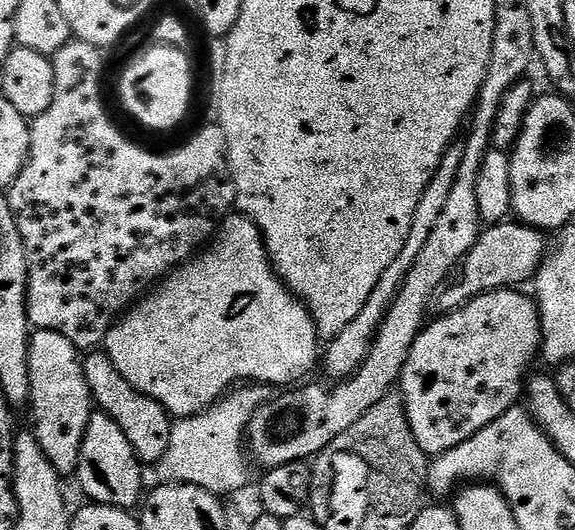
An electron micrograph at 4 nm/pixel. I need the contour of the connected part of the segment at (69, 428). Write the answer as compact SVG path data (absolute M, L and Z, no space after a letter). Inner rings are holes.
M48 329L32 332L29 347L29 413L35 416L35 437L41 443L49 463L53 463L60 475L74 474L78 470L85 431L93 416L91 388L85 379L83 362L80 349L65 339L65 335L57 335L57 331Z

